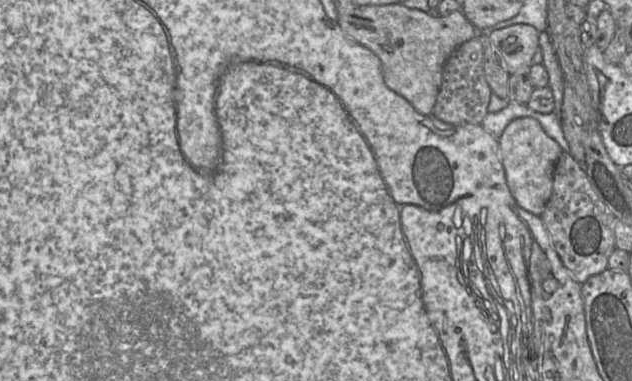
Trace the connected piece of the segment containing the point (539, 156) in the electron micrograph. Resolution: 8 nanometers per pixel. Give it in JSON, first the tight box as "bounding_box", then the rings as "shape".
{"bounding_box":[498,117,562,217],"shape":[[[533,117],[512,120],[498,139],[498,145],[510,194],[521,208],[541,217],[552,192],[554,168],[562,148]]]}

